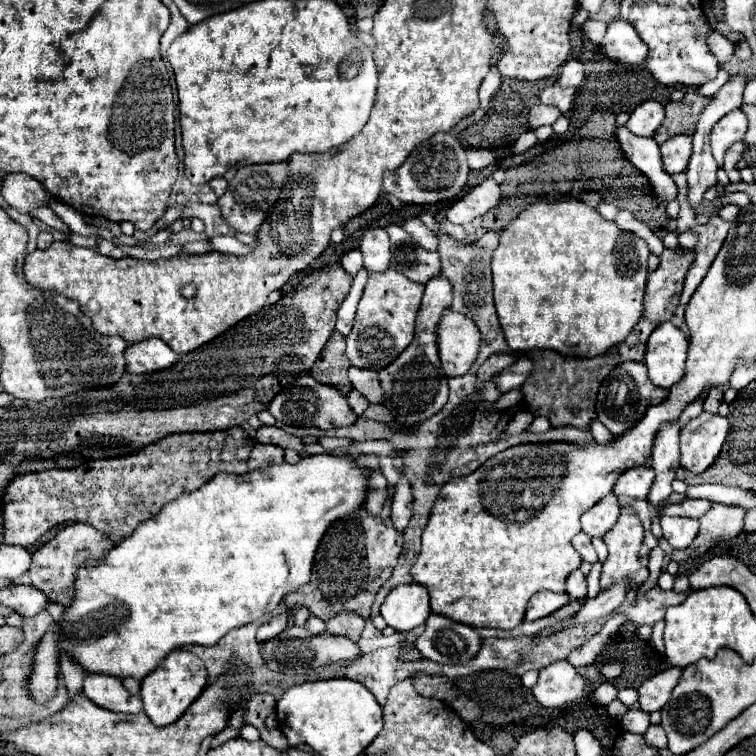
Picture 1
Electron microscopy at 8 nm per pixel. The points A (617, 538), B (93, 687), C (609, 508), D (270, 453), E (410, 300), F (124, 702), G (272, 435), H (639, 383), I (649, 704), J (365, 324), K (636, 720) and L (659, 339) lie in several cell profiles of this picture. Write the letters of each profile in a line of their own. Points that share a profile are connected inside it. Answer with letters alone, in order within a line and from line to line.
A
B F
C
D
E J
G
H
I
K
L

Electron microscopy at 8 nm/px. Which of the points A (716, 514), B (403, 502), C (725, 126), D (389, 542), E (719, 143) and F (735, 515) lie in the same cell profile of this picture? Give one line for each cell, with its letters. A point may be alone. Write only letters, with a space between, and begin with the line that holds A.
A F
B
C E
D

